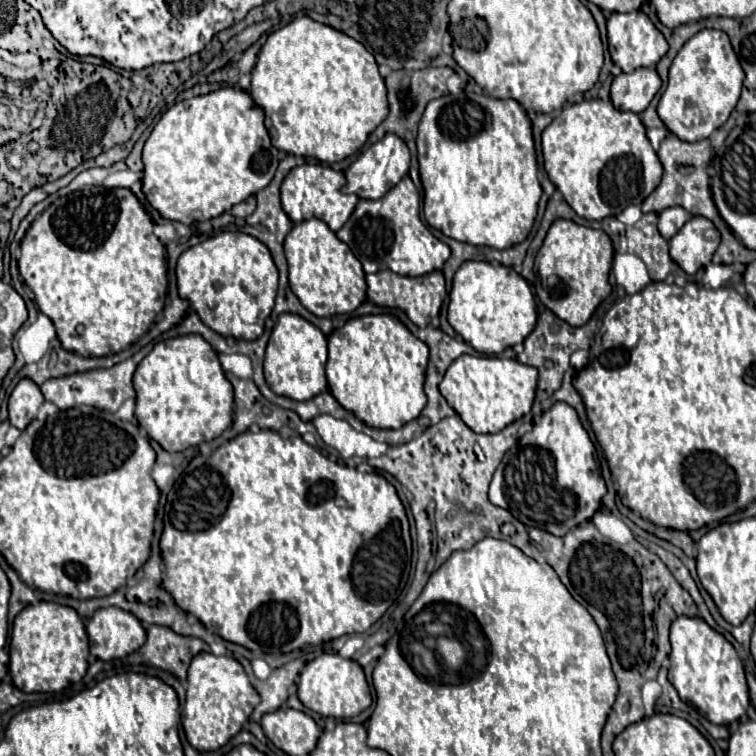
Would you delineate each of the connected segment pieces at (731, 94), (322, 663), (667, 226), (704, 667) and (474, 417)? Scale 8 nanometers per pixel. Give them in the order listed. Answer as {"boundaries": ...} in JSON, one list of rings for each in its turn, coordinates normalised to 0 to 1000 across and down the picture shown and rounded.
{"boundaries":[[[[927,40],[896,69],[885,90],[882,116],[869,138],[869,151],[898,185],[922,188],[938,183],[943,172],[959,164],[972,143],[983,103],[985,98],[967,63],[964,48],[954,40]]],[[[425,865],[422,870],[406,876],[396,894],[393,921],[401,929],[401,934],[406,934],[409,939],[430,950],[435,947],[446,952],[459,952],[464,947],[472,947],[493,929],[480,884],[470,873],[451,870],[448,865]]],[[[890,272],[890,275],[882,275],[880,280],[872,283],[872,307],[880,317],[885,317],[888,312],[893,312],[901,299],[914,288],[911,280],[906,280],[901,272]]],[[[901,815],[888,825],[888,884],[885,902],[903,929],[919,931],[925,942],[943,958],[964,960],[975,955],[991,934],[991,910],[983,876],[970,852],[946,836],[930,817]]],[[[612,468],[589,492],[581,516],[626,571],[655,574],[702,542],[710,519],[710,489],[673,474]]]]}

